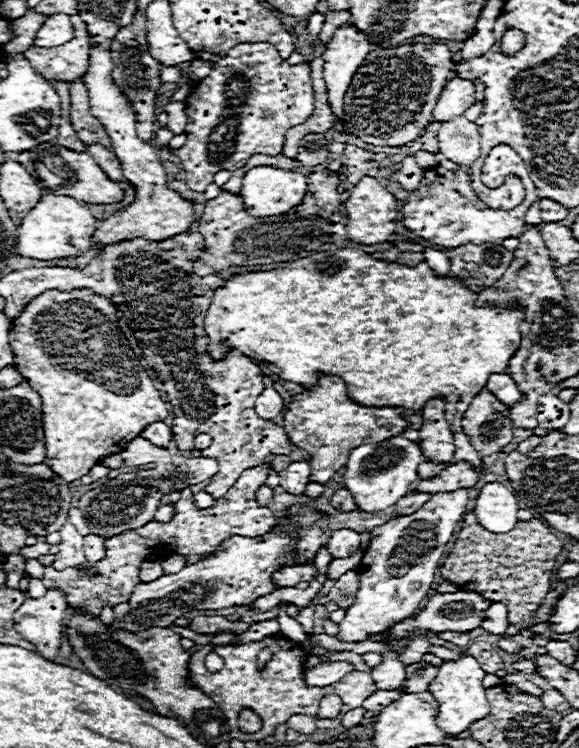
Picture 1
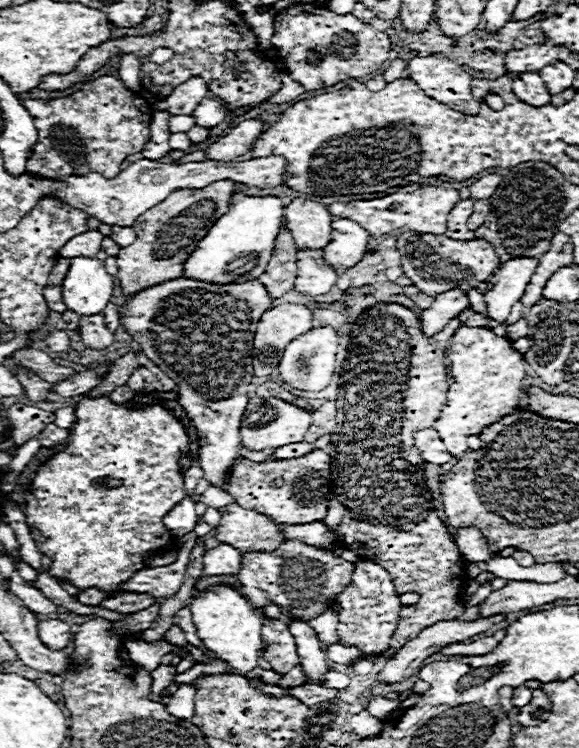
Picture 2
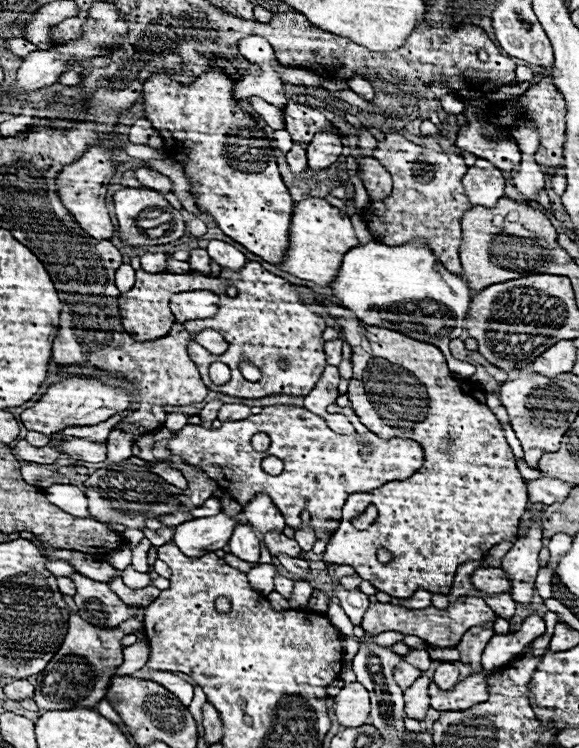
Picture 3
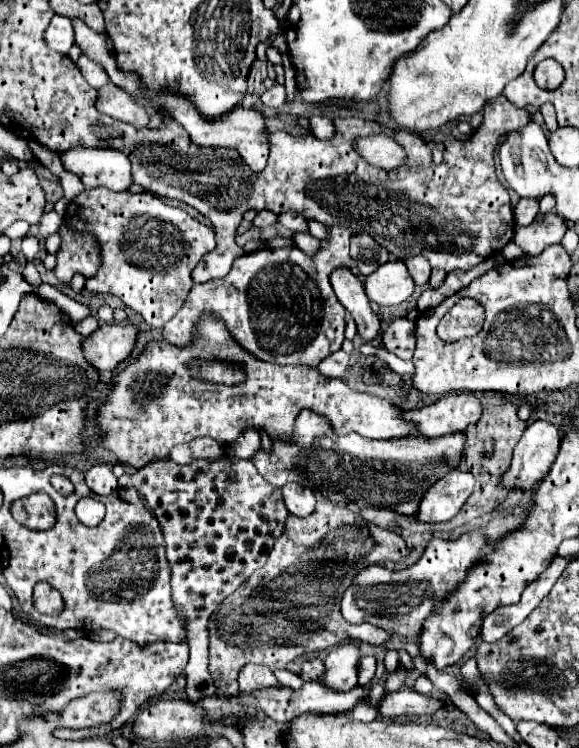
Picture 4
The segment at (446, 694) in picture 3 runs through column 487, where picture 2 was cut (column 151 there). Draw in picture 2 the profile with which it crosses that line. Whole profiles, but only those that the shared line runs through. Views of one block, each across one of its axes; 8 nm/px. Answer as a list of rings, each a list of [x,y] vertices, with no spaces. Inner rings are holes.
[[[158,666],[156,670],[150,672],[152,674],[152,692],[150,692],[150,700],[162,700],[164,690],[174,684],[174,676],[176,670],[174,666]]]

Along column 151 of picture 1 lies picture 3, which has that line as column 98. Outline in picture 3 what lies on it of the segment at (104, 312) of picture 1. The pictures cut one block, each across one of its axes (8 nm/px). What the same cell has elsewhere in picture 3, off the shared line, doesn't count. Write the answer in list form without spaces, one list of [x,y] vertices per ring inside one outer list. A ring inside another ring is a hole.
[[[66,374],[56,384],[50,384],[46,394],[32,408],[28,408],[26,412],[20,414],[20,420],[32,432],[54,434],[54,432],[60,432],[70,426],[100,424],[122,410],[130,410],[130,406],[132,406],[132,398],[124,398],[122,388],[108,386],[106,382],[92,378],[92,376]]]

